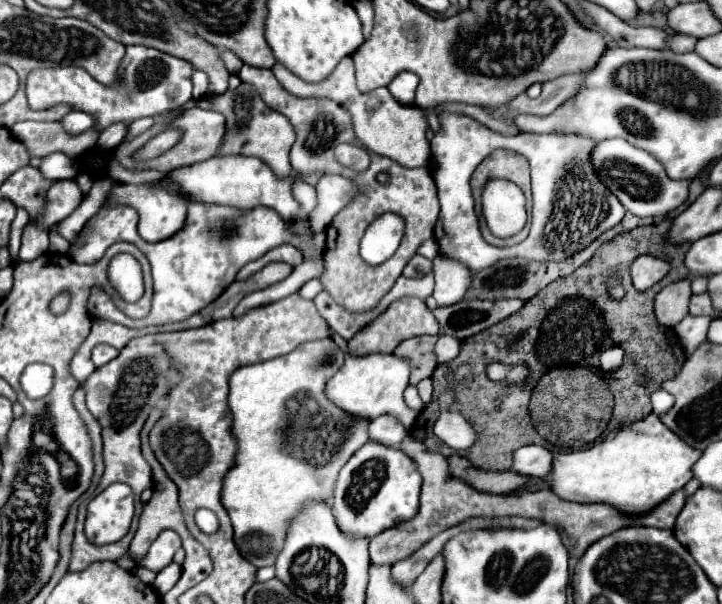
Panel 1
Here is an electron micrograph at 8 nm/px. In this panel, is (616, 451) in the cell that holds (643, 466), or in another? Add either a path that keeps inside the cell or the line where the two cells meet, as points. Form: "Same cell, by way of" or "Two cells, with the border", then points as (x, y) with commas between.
Same cell, by way of (633, 452)

